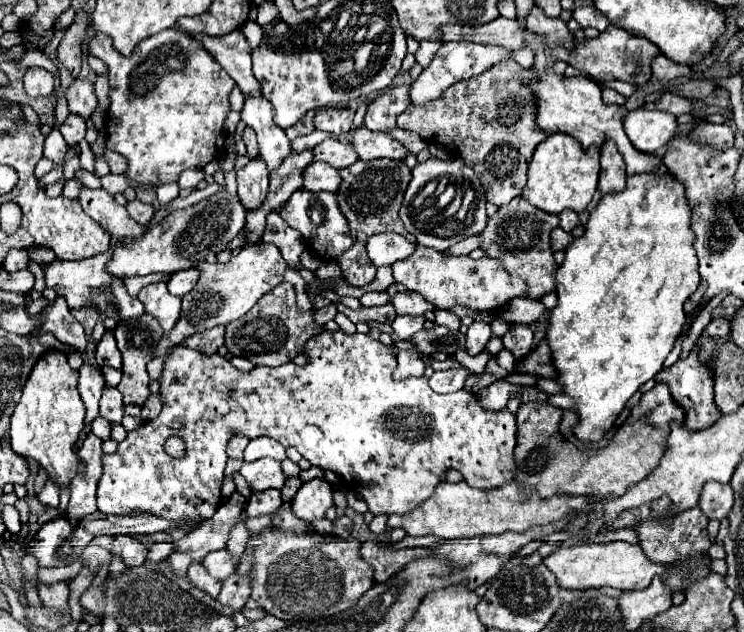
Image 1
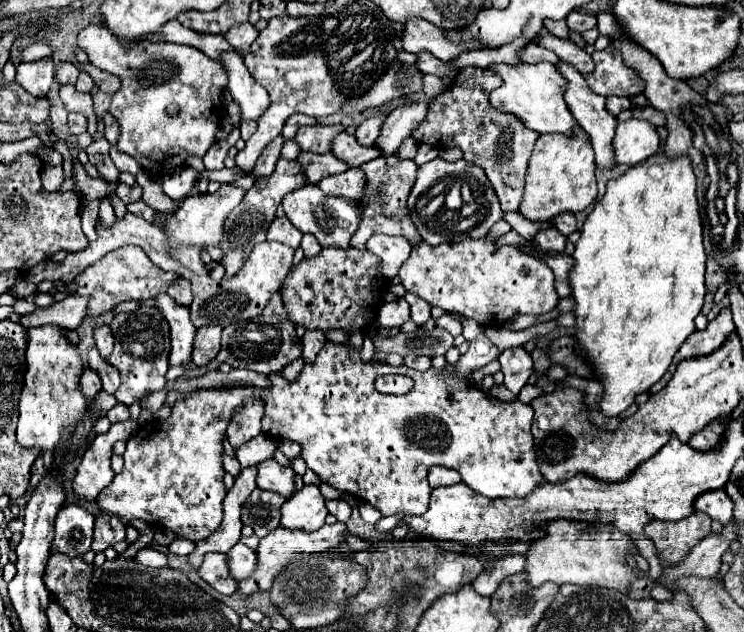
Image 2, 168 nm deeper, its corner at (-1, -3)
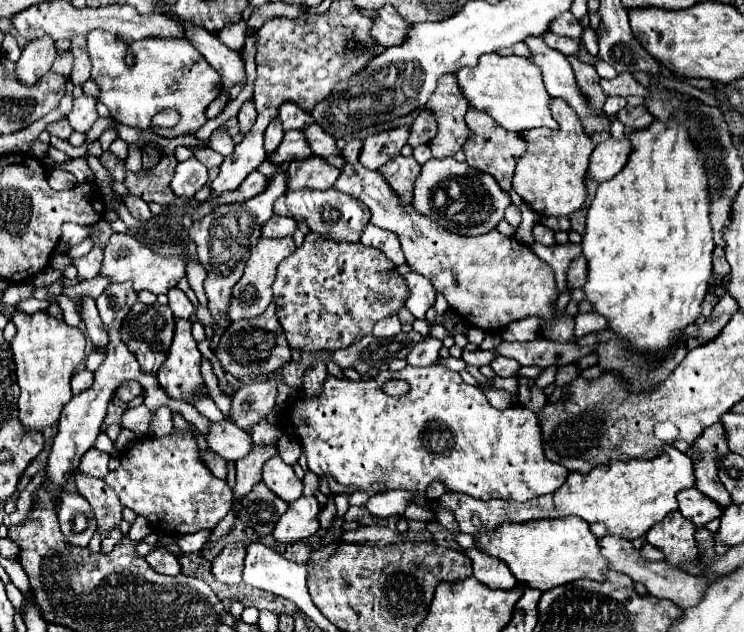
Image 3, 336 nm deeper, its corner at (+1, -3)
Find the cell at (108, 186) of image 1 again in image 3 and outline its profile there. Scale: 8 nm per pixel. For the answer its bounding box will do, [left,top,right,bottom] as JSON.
[125,145,143,171]

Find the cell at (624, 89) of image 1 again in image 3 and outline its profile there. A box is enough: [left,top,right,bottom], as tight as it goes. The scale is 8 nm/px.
[525,37,611,135]

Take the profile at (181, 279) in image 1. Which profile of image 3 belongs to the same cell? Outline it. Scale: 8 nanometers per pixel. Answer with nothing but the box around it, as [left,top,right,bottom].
[167,287,193,319]

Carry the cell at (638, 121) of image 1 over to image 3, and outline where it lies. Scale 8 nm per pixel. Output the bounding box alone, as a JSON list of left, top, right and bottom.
[589,137,633,183]

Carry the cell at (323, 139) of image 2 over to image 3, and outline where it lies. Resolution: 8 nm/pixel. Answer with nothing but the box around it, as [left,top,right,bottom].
[269,131,313,163]

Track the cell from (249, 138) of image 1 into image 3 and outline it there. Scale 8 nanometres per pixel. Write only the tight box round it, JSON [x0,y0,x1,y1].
[237,99,257,127]

